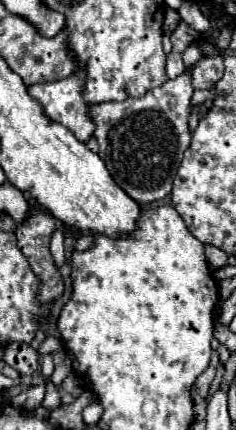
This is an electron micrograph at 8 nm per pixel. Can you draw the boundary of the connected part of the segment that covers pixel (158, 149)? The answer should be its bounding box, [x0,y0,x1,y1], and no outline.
[90,46,202,206]

